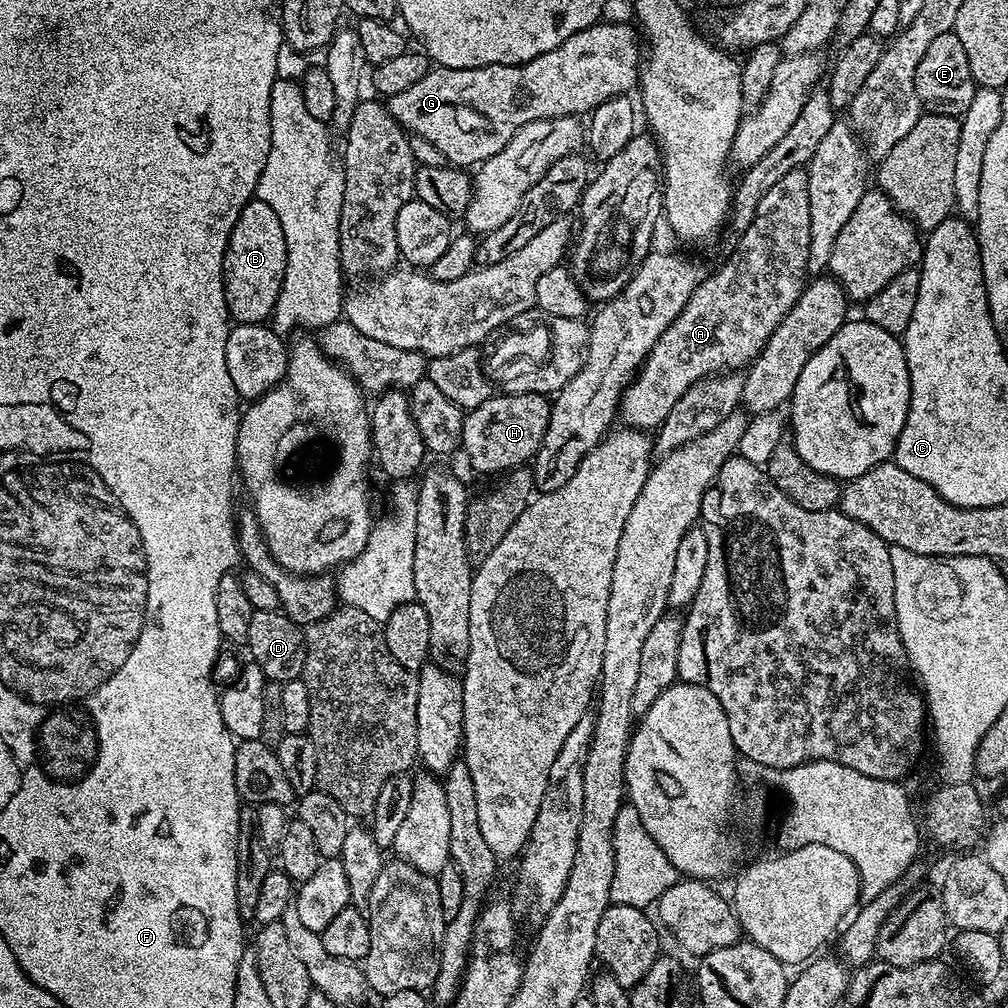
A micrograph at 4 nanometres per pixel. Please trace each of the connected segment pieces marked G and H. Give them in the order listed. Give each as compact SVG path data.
M597 22L586 30L566 38L562 46L546 54L538 54L529 64L495 64L481 68L433 67L414 86L406 86L398 94L387 97L388 112L404 127L405 132L434 142L452 166L479 166L489 160L522 126L535 120L555 116L587 117L602 102L615 96L629 95L640 83L642 40L631 23Z
M533 392L526 394L494 394L482 406L471 409L465 415L462 426L462 452L468 455L468 464L476 472L500 472L527 465L546 438L546 426L550 426L552 405L548 396Z

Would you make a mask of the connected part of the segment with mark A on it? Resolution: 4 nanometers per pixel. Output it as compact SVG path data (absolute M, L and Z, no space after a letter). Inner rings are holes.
M804 168L790 170L790 174L785 174L776 185L766 190L762 202L758 202L754 222L750 222L746 231L739 233L737 240L740 241L732 257L713 276L712 273L705 275L694 294L690 294L682 314L678 314L678 318L666 326L662 338L654 342L654 350L650 350L644 365L625 390L618 416L627 427L656 430L690 386L717 373L747 369L762 346L766 346L770 334L778 330L782 318L790 314L804 289L810 254L810 186Z

